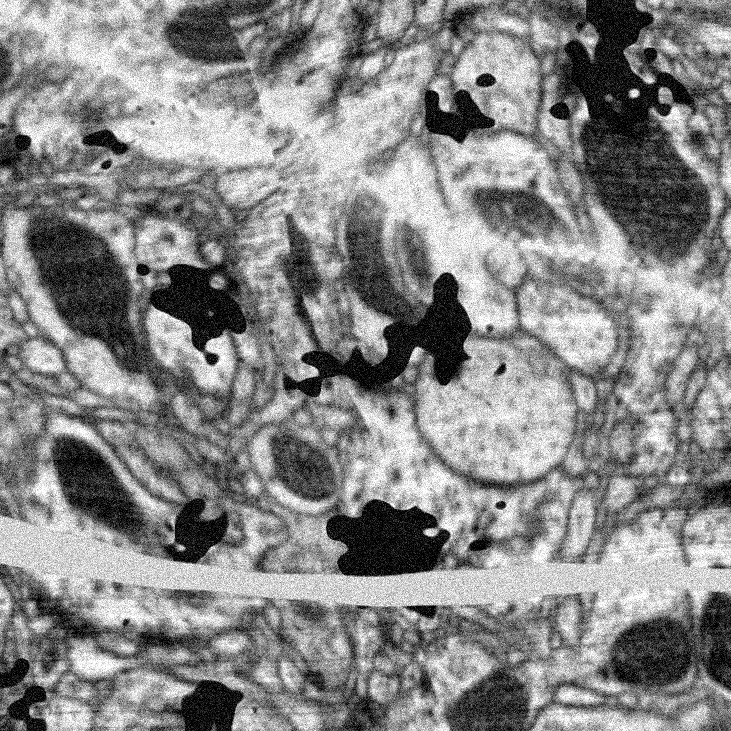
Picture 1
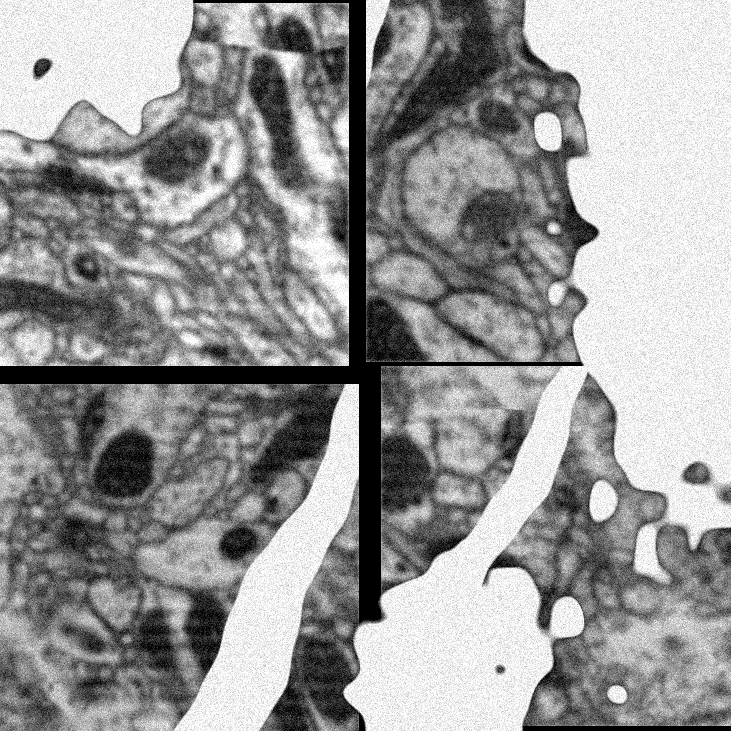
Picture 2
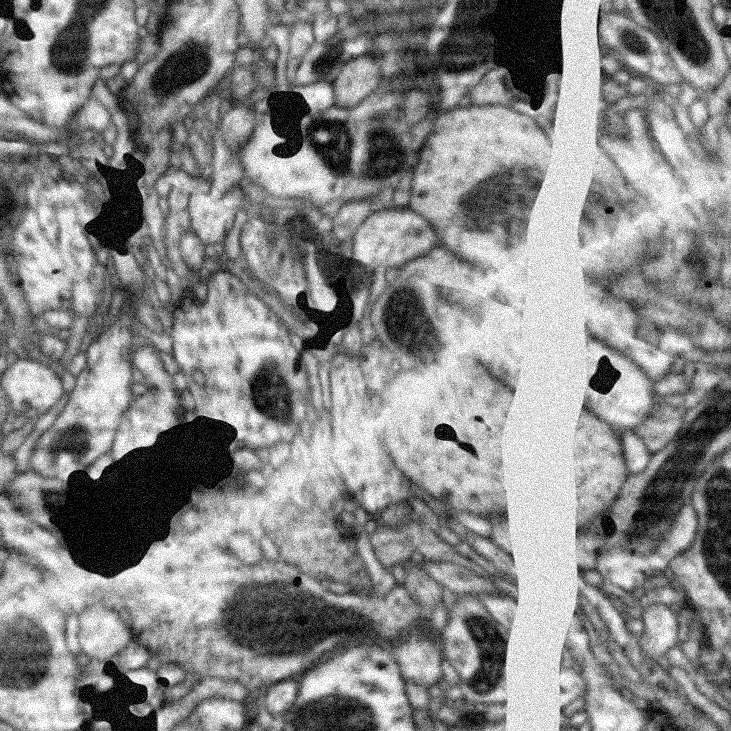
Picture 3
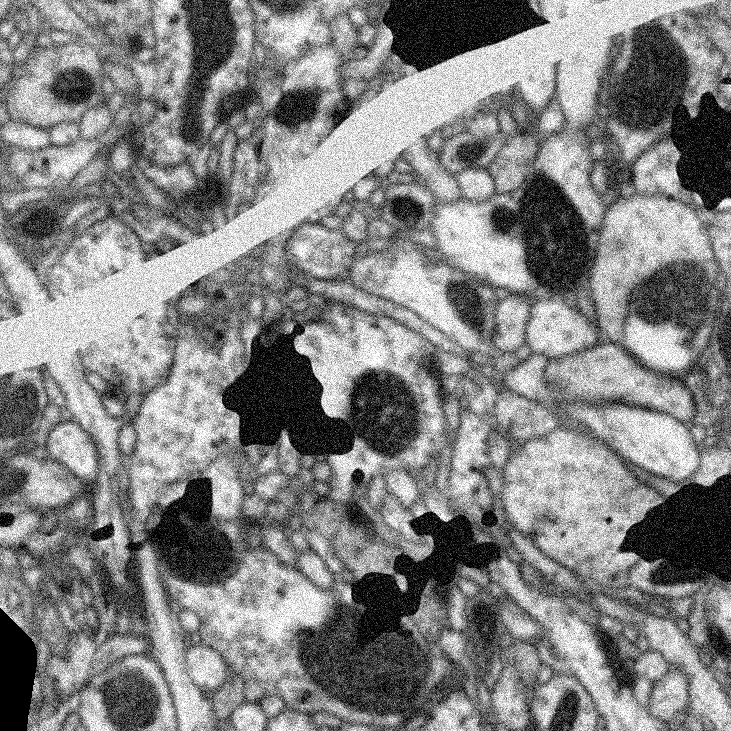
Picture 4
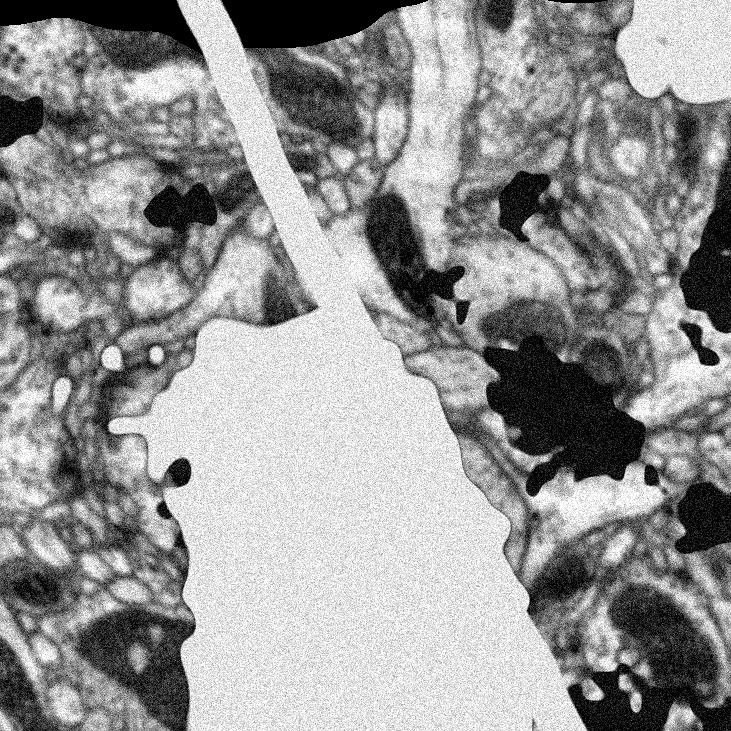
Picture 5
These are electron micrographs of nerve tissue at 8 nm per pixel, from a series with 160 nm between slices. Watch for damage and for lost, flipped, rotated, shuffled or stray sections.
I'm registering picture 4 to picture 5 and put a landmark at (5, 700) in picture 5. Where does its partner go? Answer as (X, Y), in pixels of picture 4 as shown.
(142, 663)

